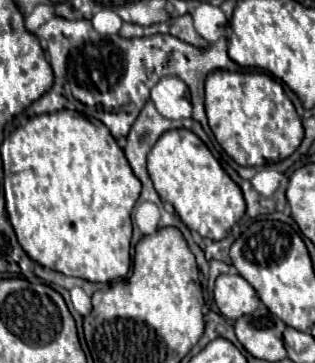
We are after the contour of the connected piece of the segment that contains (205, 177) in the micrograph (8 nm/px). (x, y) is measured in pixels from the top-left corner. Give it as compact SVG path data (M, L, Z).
M188 129L166 131L148 153L148 173L162 201L174 205L188 229L208 239L224 239L230 227L240 221L246 203L240 187L220 167L210 149Z

